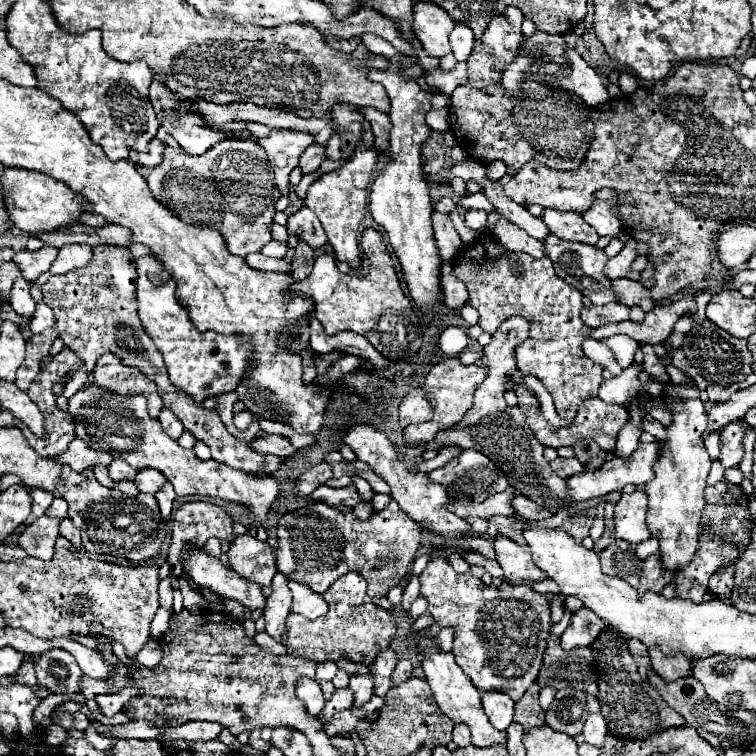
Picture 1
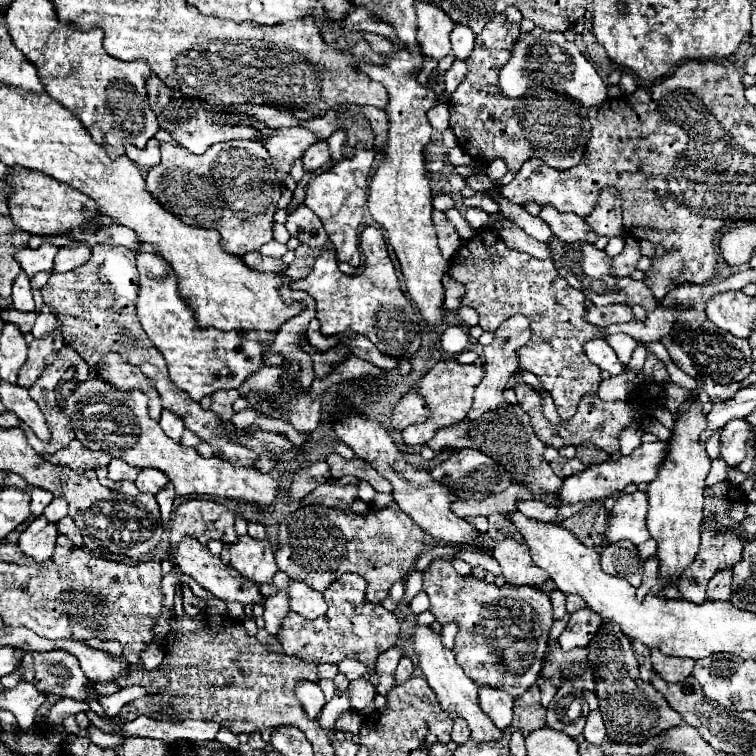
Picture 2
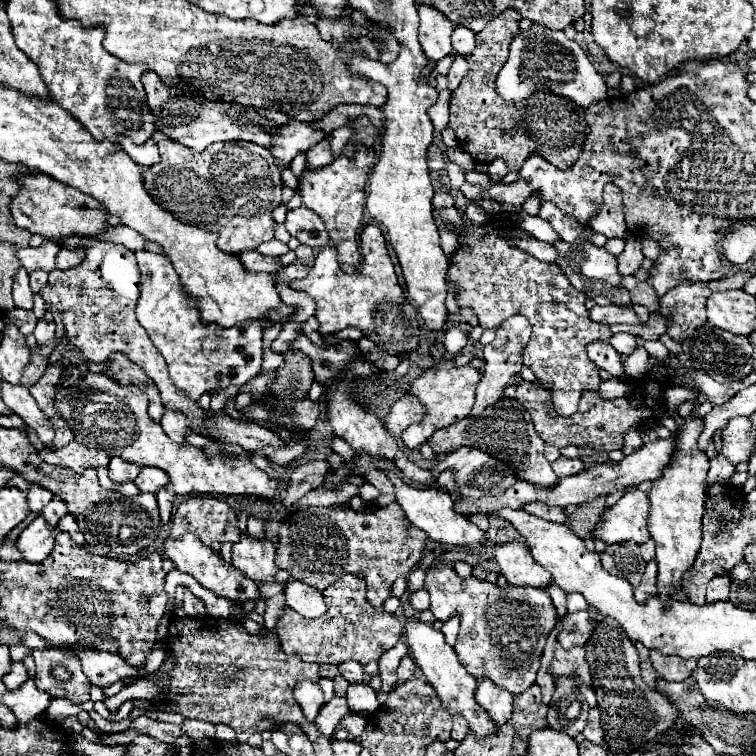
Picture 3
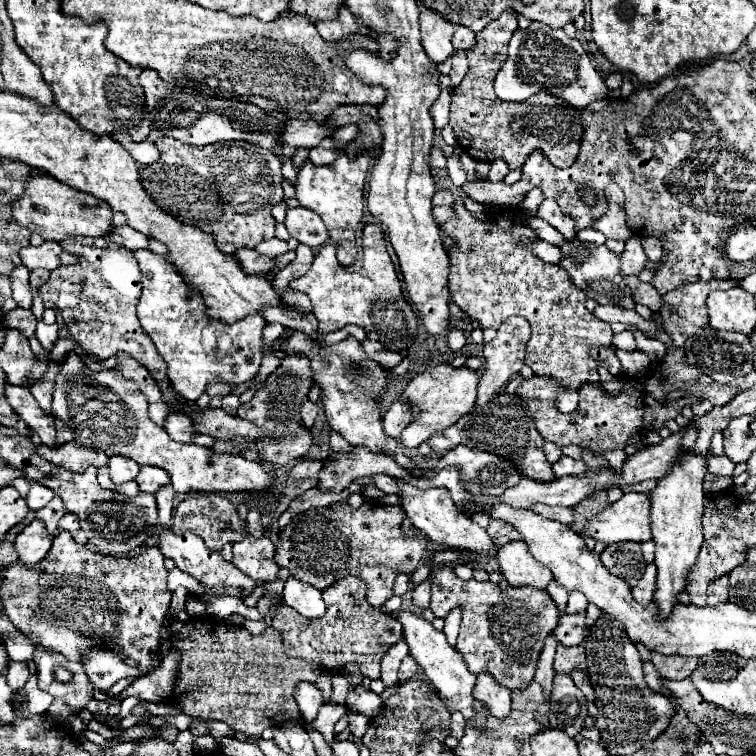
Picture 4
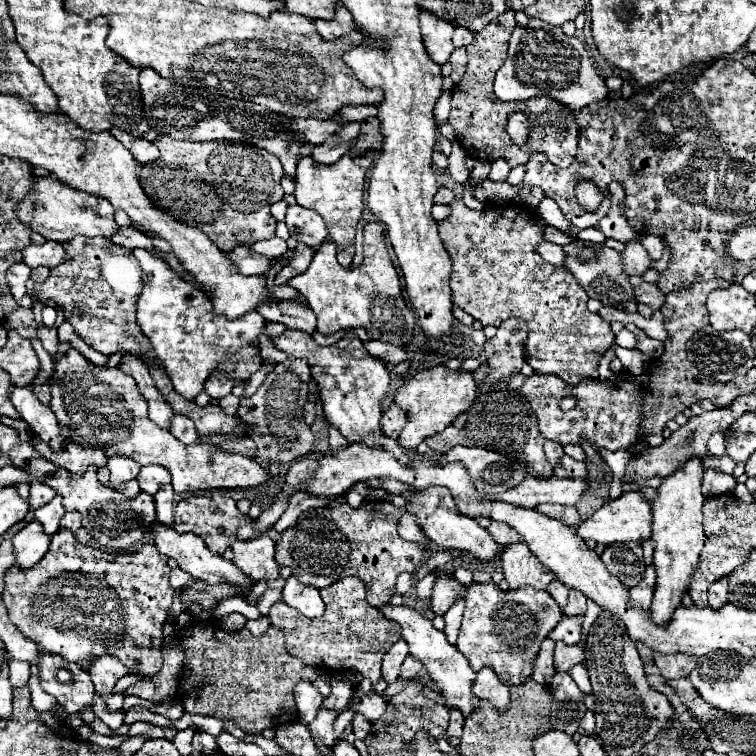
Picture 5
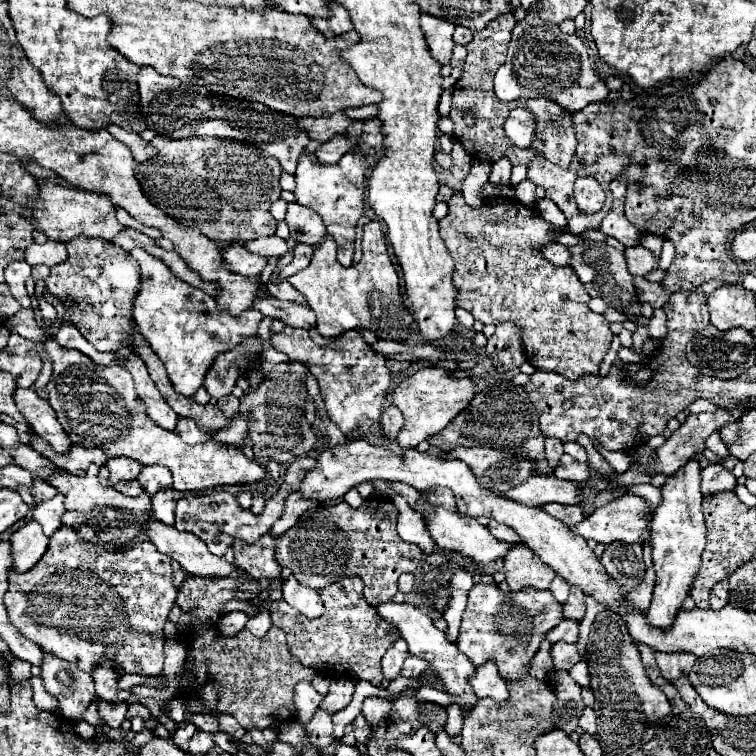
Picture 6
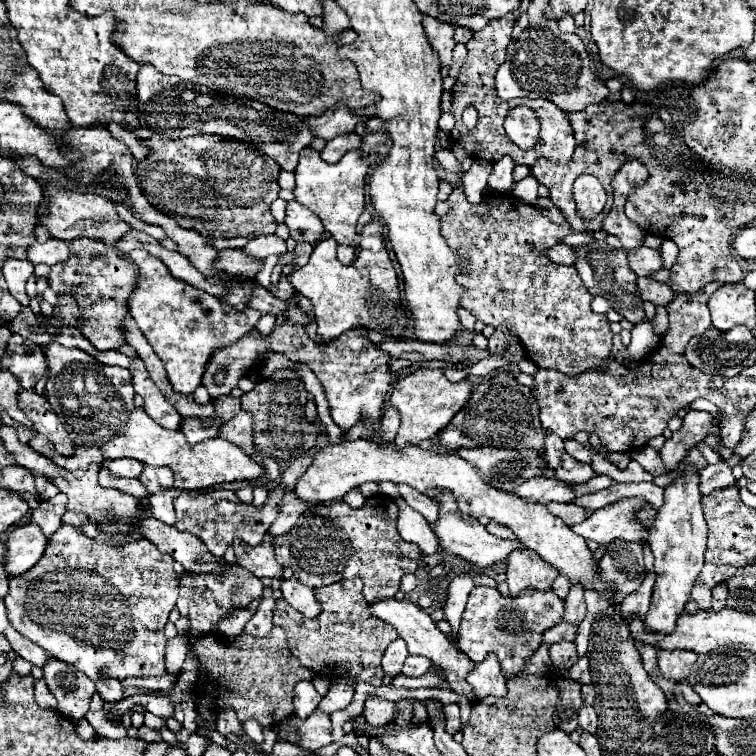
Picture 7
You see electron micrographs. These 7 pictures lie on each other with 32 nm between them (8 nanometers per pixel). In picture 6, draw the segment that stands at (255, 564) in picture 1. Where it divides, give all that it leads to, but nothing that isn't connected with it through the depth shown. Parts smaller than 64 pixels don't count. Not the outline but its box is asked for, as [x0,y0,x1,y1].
[232,534,282,580]

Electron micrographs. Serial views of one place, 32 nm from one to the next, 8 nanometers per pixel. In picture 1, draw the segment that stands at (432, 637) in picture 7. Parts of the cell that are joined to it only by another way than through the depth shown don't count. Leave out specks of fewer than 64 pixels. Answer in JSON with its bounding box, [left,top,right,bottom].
[418,638,506,748]

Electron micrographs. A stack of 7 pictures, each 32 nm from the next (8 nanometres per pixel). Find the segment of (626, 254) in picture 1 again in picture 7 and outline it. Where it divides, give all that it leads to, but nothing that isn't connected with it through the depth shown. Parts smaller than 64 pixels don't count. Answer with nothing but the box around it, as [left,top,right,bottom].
[628,246,662,276]

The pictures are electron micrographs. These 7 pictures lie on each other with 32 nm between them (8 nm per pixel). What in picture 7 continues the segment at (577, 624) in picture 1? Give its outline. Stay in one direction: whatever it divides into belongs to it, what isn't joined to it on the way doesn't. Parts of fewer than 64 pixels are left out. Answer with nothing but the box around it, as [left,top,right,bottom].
[544,622,578,644]

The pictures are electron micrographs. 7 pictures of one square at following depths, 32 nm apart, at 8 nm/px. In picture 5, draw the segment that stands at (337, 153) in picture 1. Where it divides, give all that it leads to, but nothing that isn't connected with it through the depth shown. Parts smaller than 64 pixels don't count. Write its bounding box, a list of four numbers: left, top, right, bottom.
[337,122,361,141]

